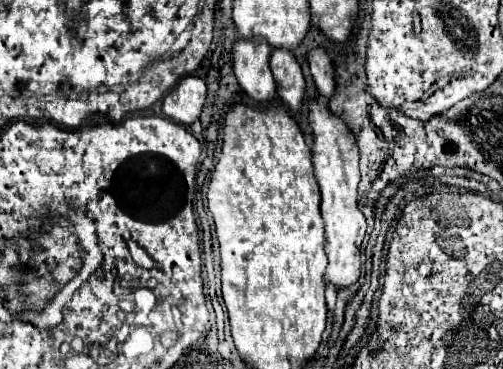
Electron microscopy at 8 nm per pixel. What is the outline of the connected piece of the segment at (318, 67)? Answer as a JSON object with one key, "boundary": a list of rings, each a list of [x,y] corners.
{"boundary":[[[312,49],[310,55],[308,55],[308,61],[310,61],[310,73],[314,77],[314,83],[316,83],[316,89],[322,97],[330,99],[334,95],[334,69],[332,69],[332,63],[330,63],[330,57],[326,55],[324,49]]]}

